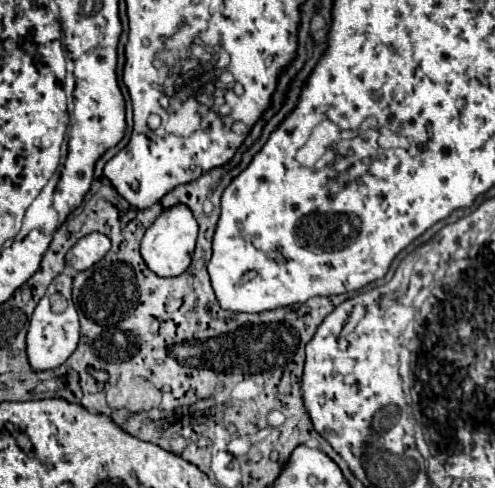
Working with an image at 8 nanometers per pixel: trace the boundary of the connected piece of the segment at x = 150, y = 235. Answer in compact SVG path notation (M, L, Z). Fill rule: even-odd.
M178 203L174 207L162 209L162 213L156 217L156 221L146 229L140 253L146 261L146 265L160 277L176 277L182 271L188 269L196 245L196 235L198 235L198 223L192 215L192 211L184 205Z

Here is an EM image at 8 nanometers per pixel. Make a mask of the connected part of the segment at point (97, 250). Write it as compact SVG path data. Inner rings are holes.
M90 233L82 237L68 253L66 253L66 265L68 271L84 271L92 267L96 261L100 261L110 249L110 239L102 233Z

